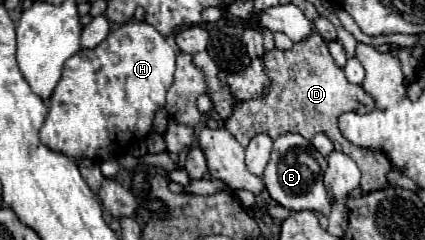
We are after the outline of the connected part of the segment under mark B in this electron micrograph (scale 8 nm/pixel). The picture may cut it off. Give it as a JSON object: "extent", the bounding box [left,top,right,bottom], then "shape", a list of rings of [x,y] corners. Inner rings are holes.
{"extent":[263,133,333,217],"shape":[[[287,133],[287,135],[281,135],[279,139],[275,139],[271,161],[265,167],[263,181],[265,181],[265,187],[267,187],[269,195],[279,205],[283,205],[285,209],[317,211],[317,213],[323,213],[325,217],[329,217],[329,213],[333,209],[333,201],[331,201],[331,195],[329,195],[327,187],[323,185],[325,169],[327,169],[327,161],[313,147],[311,141],[307,141],[301,135]]]}

